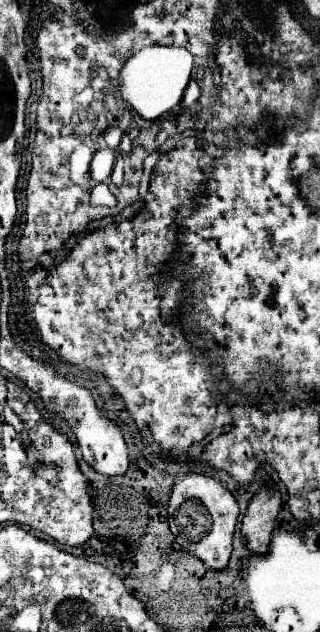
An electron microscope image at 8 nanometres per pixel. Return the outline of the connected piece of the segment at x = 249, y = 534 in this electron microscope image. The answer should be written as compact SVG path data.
M262 488L248 504L248 510L242 518L242 538L246 540L246 548L252 554L268 554L270 536L276 524L276 516L280 512L282 500L276 496L274 488Z

